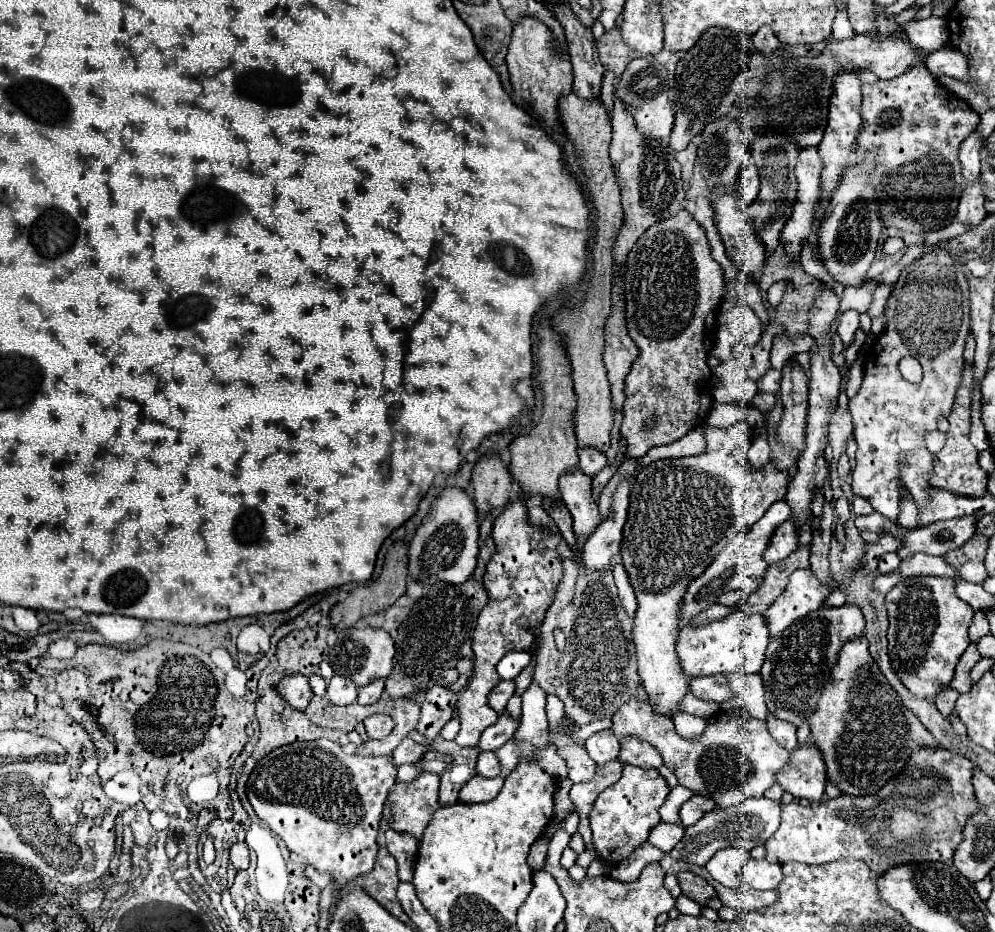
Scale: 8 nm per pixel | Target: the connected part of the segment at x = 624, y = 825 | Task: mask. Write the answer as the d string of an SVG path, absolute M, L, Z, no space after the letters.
M624 765L622 777L604 789L592 811L590 811L590 827L592 827L592 843L602 861L622 863L636 847L640 847L652 827L660 823L658 809L662 807L666 795L670 793L666 779L656 769L644 769L634 765Z

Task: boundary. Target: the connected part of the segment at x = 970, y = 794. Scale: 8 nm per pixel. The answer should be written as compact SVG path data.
M920 747L912 751L900 775L892 777L880 791L876 791L876 795L856 797L842 793L836 799L822 801L816 809L796 801L782 805L782 823L766 843L766 859L772 863L800 861L808 865L824 865L836 859L852 857L864 861L876 875L896 863L948 861L952 859L952 851L956 851L962 839L964 823L978 807L972 787L972 769L974 765L954 751L944 747Z

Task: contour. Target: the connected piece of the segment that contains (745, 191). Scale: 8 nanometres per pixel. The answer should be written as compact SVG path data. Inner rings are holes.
M748 165L740 177L738 177L738 185L736 185L736 199L742 207L748 207L759 193L760 178L754 165Z

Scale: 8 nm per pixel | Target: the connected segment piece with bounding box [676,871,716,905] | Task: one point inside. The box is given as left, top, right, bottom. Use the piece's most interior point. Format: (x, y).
(695, 887)

